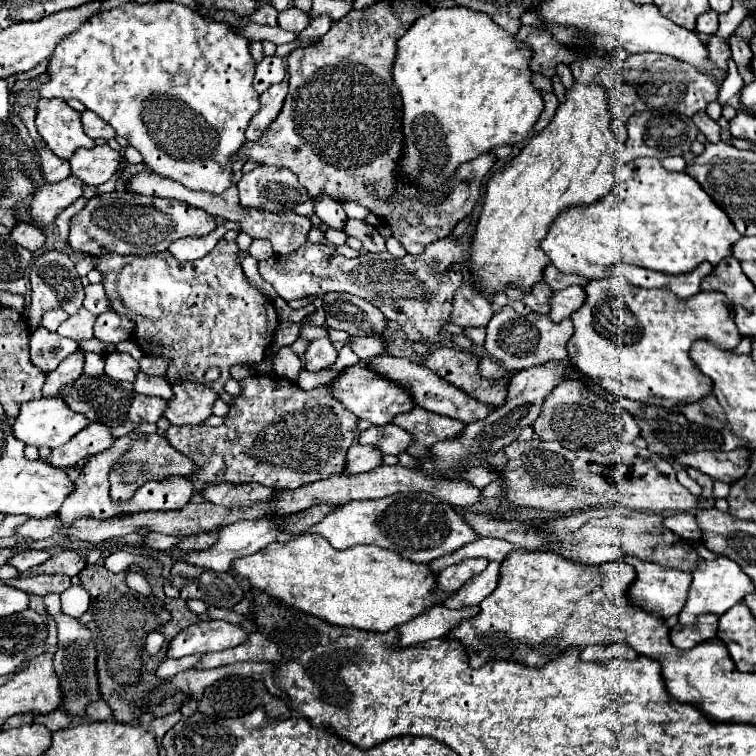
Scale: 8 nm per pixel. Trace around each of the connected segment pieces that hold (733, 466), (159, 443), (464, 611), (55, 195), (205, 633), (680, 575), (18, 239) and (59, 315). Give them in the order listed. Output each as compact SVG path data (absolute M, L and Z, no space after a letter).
M740 448L732 452L696 452L696 454L676 454L672 458L676 464L692 466L700 470L702 474L710 476L712 480L720 482L736 482L736 478L742 478L750 466L750 450Z
M148 434L144 438L138 438L138 442L132 442L132 446L128 446L130 450L126 450L120 456L120 462L116 462L116 466L112 466L112 474L110 474L110 496L114 502L126 502L134 496L134 492L142 486L144 480L152 480L152 478L168 478L168 476L188 476L192 470L196 470L196 466L192 466L192 462L188 458L184 458L180 452L176 452L166 438L158 436L158 434Z
M444 604L434 606L428 612L420 614L418 618L412 618L412 622L406 622L396 628L400 632L400 644L412 646L432 638L444 638L462 620L474 618L476 614L478 614L478 606L466 606L460 610L450 610Z
M74 174L62 182L40 186L30 202L28 214L42 224L50 224L64 208L82 196L82 186L84 182Z
M202 620L176 634L166 650L166 658L182 658L188 654L208 654L234 648L246 642L246 638L248 632L244 632L240 626L228 624L224 620Z
M628 556L624 560L628 560L628 564L634 566L634 570L636 570L636 582L630 588L630 598L636 606L642 606L650 614L658 614L664 618L680 614L680 610L684 608L684 602L688 600L688 588L692 582L690 572L660 566L656 562L640 562L640 558L636 558L636 556Z
M24 221L18 222L12 229L12 234L10 234L10 240L12 240L12 242L22 244L24 248L28 248L28 250L32 250L32 252L38 250L38 248L42 248L44 238L46 238L46 236L44 236L42 230L38 230L33 223Z
M52 310L52 312L46 312L44 314L44 318L42 318L42 328L46 328L46 330L56 330L64 320L68 318L68 314L64 314L62 310Z

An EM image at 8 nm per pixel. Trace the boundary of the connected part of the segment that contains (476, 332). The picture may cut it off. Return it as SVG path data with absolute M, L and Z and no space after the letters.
M484 326L464 328L464 334L466 334L476 346L484 346L484 340L486 340L486 328L484 328Z

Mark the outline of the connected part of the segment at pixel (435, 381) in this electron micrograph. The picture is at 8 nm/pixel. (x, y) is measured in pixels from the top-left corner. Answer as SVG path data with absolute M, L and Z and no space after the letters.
M386 354L374 356L374 358L370 358L370 368L376 370L378 374L384 374L386 378L392 378L396 384L408 388L412 398L414 398L414 402L420 408L432 410L436 414L442 414L442 416L448 416L448 418L456 418L456 420L462 420L464 424L468 424L468 422L482 420L482 418L486 418L492 412L490 404L484 404L484 402L468 396L464 390L452 386L444 378L438 378L438 374L428 370L426 366L414 364L414 362L406 360L406 358L394 358L394 356L386 356Z

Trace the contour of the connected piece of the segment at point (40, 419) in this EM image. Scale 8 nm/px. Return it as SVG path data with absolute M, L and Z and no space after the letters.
M40 398L40 400L32 400L22 404L20 408L20 416L14 420L12 428L14 428L14 436L18 440L22 440L24 444L34 444L34 446L48 446L48 448L56 448L66 444L72 436L76 436L82 428L86 428L90 424L90 420L84 414L76 414L72 412L64 400L60 398Z

